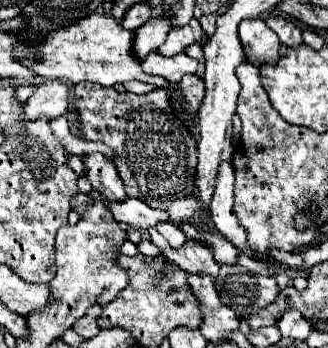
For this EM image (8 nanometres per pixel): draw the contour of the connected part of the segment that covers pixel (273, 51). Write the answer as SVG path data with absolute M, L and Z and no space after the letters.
M243 20L239 24L239 38L249 62L257 60L261 64L271 64L271 60L279 60L279 36L265 24L265 20Z

